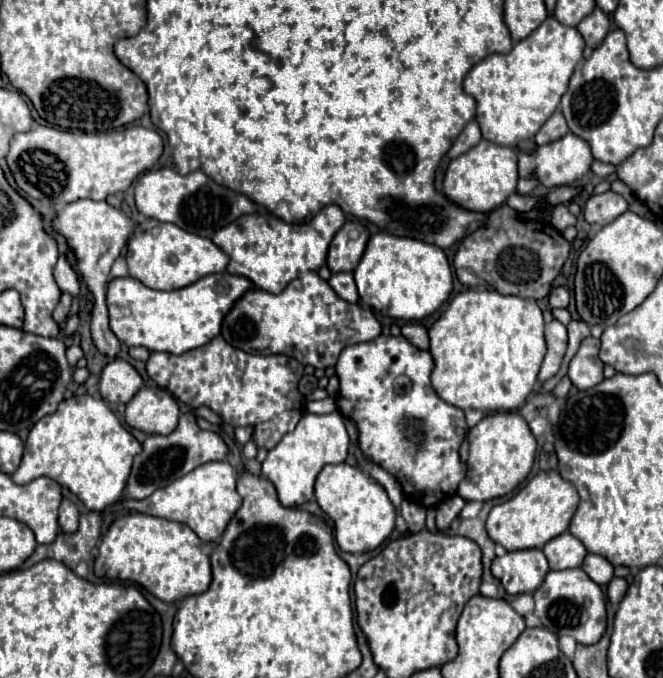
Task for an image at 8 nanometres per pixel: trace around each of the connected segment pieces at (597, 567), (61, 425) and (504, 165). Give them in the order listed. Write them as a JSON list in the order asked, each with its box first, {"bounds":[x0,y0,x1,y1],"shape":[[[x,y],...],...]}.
[{"bounds":[580,554,612,586],"shape":[[[586,554],[582,566],[580,566],[596,584],[600,586],[606,586],[610,580],[612,580],[612,564],[604,558],[604,556],[598,556],[598,554]]]},{"bounds":[12,394,140,510],"shape":[[[90,394],[72,396],[60,402],[54,414],[40,418],[32,426],[22,462],[12,474],[12,480],[16,484],[28,484],[38,476],[50,476],[68,488],[88,510],[102,510],[122,496],[132,458],[140,450],[140,442],[120,424],[104,400]]]},{"bounds":[442,140,518,212],"shape":[[[482,140],[468,152],[454,158],[444,174],[442,192],[444,196],[470,212],[490,212],[506,202],[506,198],[516,190],[518,168],[516,168],[516,150],[508,146],[498,146],[494,142]]]}]

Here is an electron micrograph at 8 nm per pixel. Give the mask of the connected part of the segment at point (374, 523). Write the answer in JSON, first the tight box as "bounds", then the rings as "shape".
{"bounds":[314,462,396,552],"shape":[[[346,462],[324,466],[316,478],[314,496],[318,506],[332,518],[336,542],[342,552],[372,552],[396,526],[396,508],[388,500],[386,490],[358,466],[350,466]]]}

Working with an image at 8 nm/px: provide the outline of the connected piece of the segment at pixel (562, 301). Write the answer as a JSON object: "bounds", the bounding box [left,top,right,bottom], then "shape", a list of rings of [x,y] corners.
{"bounds":[548,286,570,308],"shape":[[[556,286],[550,294],[548,294],[548,300],[550,300],[550,306],[552,308],[566,308],[568,302],[570,302],[570,296],[568,296],[568,290],[564,286]]]}

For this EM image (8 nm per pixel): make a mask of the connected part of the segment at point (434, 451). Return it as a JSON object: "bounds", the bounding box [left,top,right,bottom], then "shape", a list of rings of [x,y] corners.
{"bounds":[336,336,468,508],"shape":[[[378,336],[366,344],[344,348],[336,364],[340,390],[336,408],[350,418],[358,428],[358,444],[362,454],[374,464],[388,470],[402,486],[406,500],[424,508],[434,508],[446,498],[454,496],[460,480],[466,476],[466,466],[460,462],[458,450],[466,438],[468,424],[464,410],[446,404],[430,386],[432,356],[426,350],[412,346],[404,336]]]}

